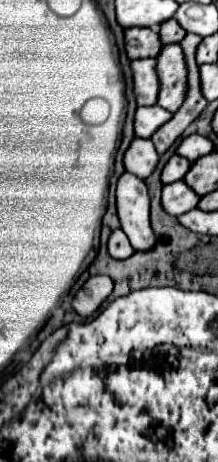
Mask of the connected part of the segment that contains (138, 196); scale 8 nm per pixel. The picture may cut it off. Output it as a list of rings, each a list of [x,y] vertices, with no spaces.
[[[123,173],[117,183],[117,215],[135,251],[149,251],[157,243],[149,223],[149,193],[145,181]]]

